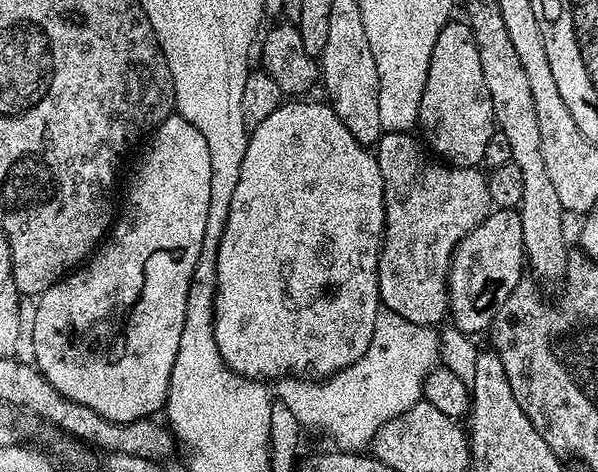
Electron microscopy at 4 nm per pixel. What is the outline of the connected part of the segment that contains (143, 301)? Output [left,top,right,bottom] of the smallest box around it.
[29,116,215,422]

